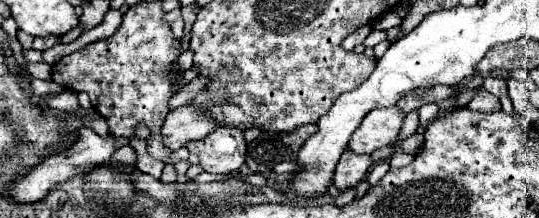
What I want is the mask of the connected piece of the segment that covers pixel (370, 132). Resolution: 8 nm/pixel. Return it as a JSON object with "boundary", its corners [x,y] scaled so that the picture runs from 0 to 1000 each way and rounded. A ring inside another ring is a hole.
{"boundary":[[[737,486],[696,495],[677,532],[670,578],[655,606],[647,642],[647,679],[662,706],[688,706],[699,679],[733,661],[748,550],[751,550],[751,514]]]}

